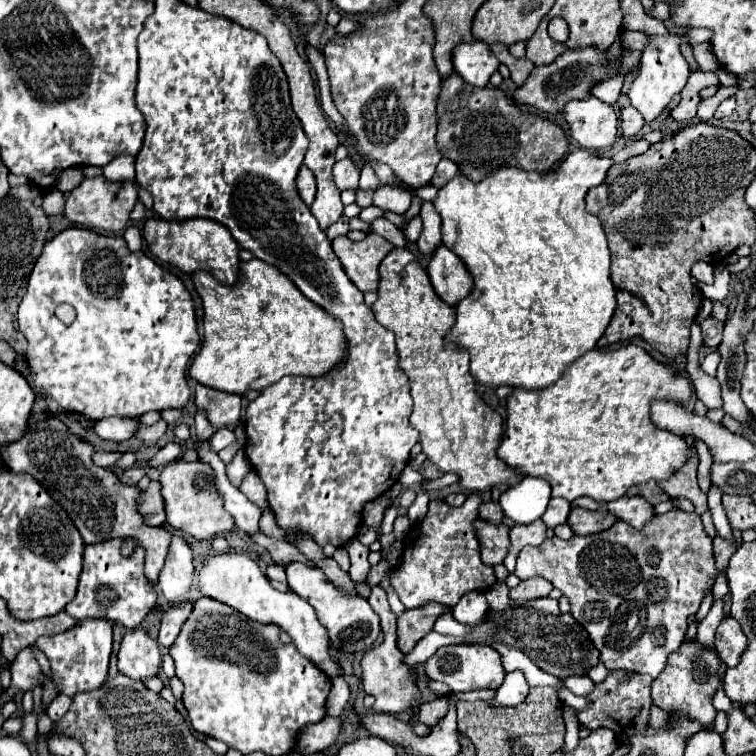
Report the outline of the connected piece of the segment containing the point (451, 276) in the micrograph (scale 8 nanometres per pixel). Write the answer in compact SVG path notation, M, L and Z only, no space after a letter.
M439 245L433 251L431 261L427 265L427 273L431 277L435 293L449 305L455 305L457 301L461 301L465 293L469 293L471 289L469 285L471 277L465 265L445 245Z

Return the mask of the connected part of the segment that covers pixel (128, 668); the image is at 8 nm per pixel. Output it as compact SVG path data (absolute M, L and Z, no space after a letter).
M141 629L127 633L119 649L119 671L135 681L147 681L151 677L157 677L159 669L161 669L159 643L153 641Z

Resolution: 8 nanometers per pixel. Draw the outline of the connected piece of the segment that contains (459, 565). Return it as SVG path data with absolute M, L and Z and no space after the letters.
M471 493L461 507L449 507L445 501L431 501L427 517L411 527L411 545L407 547L405 535L405 549L401 555L401 565L393 569L393 577L389 579L397 597L405 605L405 609L421 607L429 601L437 601L443 605L457 605L457 601L473 589L487 589L495 583L493 569L481 563L479 557L479 543L475 521L479 517L481 499L477 493Z

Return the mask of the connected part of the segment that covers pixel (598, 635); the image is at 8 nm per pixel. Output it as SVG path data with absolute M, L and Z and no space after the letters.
M681 509L653 517L643 531L633 529L625 521L617 521L611 529L597 535L573 535L571 539L551 537L537 547L525 547L517 555L515 575L519 579L545 577L571 601L571 615L577 623L587 625L587 633L601 651L601 663L607 669L637 671L657 677L667 657L679 649L685 639L687 619L697 613L705 593L717 579L713 555L713 539L705 533L701 517Z

